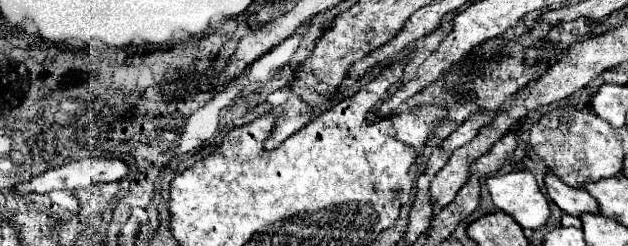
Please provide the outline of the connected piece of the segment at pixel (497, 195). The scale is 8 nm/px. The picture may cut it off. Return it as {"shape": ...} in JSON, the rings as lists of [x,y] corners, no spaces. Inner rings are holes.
{"shape":[[[529,171],[487,177],[487,191],[497,209],[513,217],[523,229],[539,229],[549,217],[549,203]]]}

